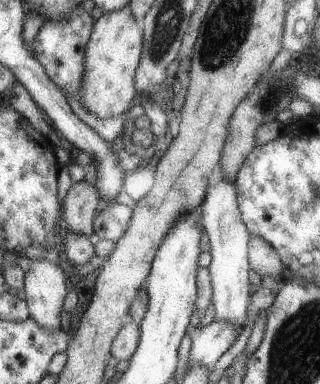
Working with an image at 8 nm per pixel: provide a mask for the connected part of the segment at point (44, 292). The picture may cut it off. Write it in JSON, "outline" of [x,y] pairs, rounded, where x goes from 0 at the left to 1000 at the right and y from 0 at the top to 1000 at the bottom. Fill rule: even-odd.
{"outline":[[[97,677],[91,701],[75,706],[75,784],[88,802],[91,826],[144,862],[191,857],[184,849],[184,818],[191,818],[194,807],[197,773],[209,766],[203,721],[206,708],[197,708],[191,695],[128,677]]]}

